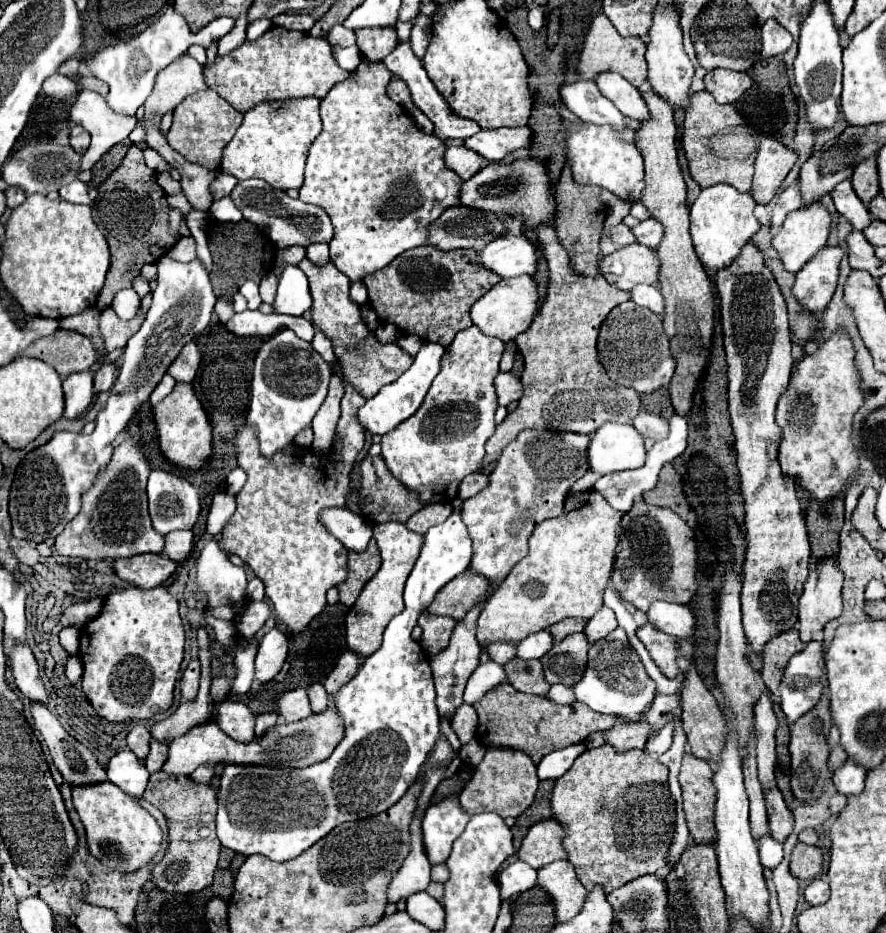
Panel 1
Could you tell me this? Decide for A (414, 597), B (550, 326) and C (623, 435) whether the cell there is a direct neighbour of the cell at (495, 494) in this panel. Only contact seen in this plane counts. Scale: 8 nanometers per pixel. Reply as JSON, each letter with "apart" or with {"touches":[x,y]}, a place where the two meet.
{"A":{"touches":[468,533]},"B":{"touches":[540,429]},"C":{"touches":[586,453]}}

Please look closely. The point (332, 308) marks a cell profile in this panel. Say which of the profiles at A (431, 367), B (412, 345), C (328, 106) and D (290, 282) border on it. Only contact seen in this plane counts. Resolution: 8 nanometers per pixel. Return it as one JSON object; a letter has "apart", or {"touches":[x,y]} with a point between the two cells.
{"A":{"touches":[391,381]},"B":{"touches":[403,350]},"C":{"touches":[341,271]},"D":{"touches":[308,286]}}

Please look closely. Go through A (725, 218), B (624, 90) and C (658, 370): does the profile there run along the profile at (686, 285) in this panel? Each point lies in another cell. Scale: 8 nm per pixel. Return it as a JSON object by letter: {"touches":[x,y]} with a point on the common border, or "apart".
{"A":{"touches":[693,245]},"B":{"touches":[645,104]},"C":{"touches":[669,349]}}

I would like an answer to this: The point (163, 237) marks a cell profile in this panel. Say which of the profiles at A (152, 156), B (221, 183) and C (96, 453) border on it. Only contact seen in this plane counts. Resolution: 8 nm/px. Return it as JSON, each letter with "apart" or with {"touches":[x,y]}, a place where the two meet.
{"A":{"touches":[146,163]},"B":"apart","C":{"touches":[160,257]}}

